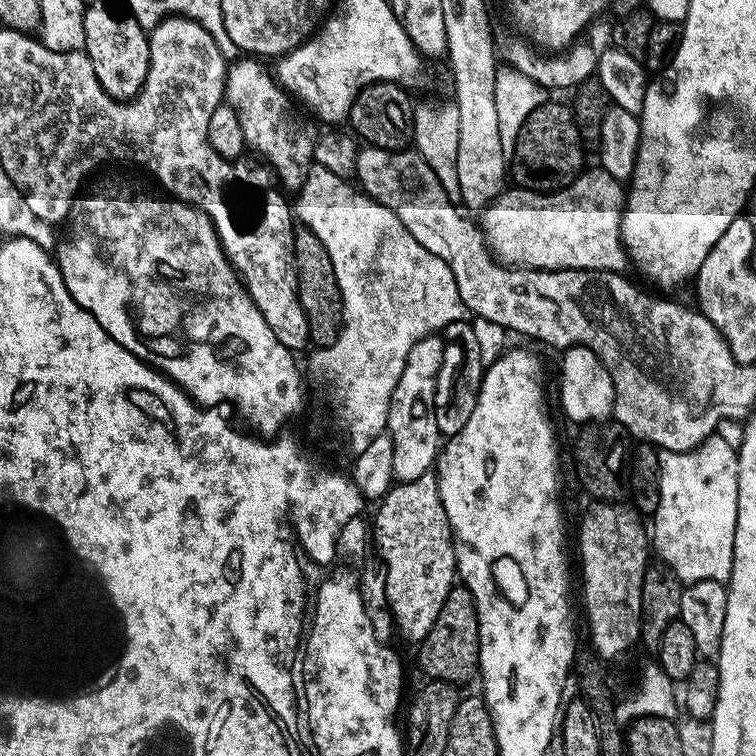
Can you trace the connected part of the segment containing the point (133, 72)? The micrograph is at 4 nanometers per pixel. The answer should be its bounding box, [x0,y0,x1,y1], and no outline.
[84,3,150,100]

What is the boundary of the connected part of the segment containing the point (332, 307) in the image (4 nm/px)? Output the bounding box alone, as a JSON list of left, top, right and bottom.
[292,227,343,348]

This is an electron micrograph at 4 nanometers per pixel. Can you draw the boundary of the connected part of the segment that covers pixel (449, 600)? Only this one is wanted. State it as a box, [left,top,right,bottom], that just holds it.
[418,586,480,686]

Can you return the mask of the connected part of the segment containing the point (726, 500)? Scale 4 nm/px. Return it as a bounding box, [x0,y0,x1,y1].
[650,434,738,585]

